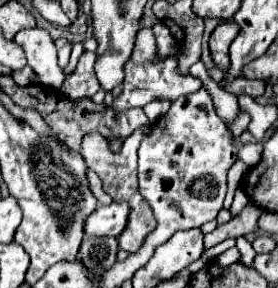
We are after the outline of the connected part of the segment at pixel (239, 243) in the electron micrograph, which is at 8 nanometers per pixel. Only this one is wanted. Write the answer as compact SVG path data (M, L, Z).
M239 237L236 239L236 247L241 254L240 262L244 263L244 265L248 267L251 267L256 255L252 244L248 242L244 237Z

